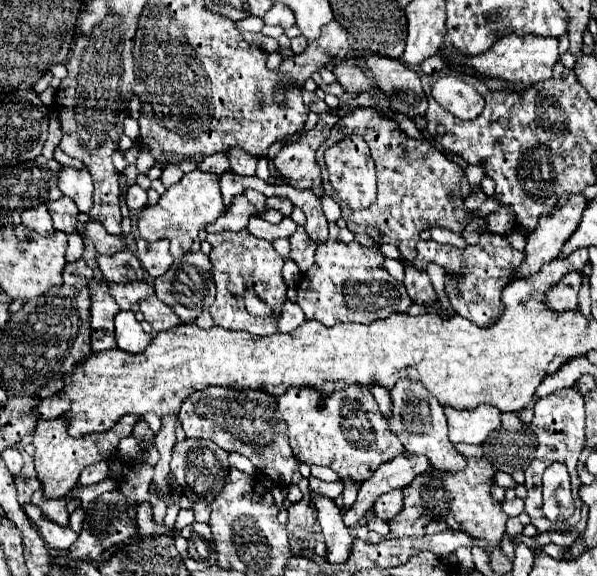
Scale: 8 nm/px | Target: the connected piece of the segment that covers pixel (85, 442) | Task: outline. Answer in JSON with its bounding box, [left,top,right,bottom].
[34,415,140,499]

